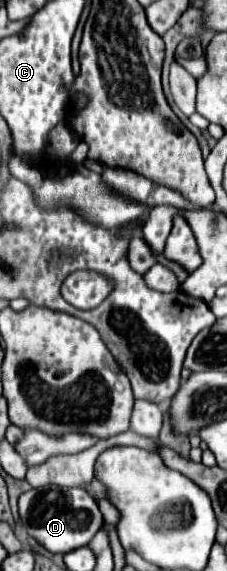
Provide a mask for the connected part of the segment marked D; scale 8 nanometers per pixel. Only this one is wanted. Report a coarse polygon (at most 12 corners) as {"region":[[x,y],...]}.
{"region":[[77,487],[19,497],[25,531],[51,553],[83,547],[103,527]]}

